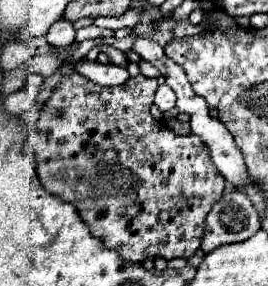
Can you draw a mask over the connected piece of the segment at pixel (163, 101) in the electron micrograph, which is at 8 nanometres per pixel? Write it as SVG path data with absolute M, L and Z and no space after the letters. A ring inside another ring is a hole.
M160 85L154 97L154 103L160 111L170 111L176 107L176 93L172 89L168 89L168 85Z

